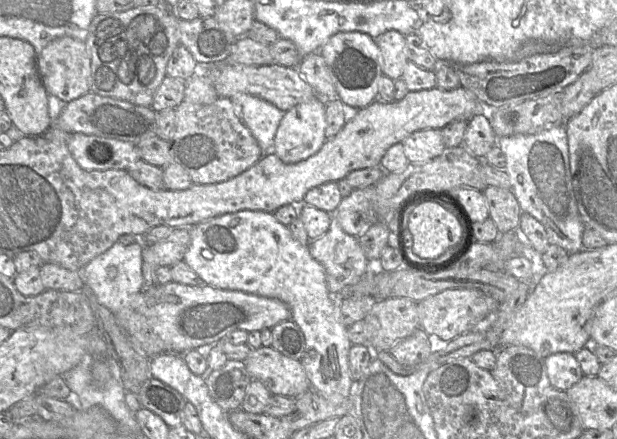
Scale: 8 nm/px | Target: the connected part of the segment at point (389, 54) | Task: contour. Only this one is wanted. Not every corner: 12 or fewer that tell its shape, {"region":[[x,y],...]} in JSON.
{"region":[[390,30],[374,41],[383,74],[402,78],[408,62],[405,36]]}

